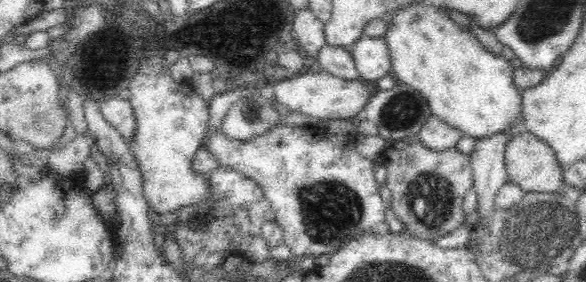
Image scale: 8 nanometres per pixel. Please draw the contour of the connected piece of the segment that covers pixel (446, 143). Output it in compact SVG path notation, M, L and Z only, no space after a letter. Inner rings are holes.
M433 114L418 134L421 137L421 143L433 150L445 150L455 147L463 136L461 131L445 124L443 120Z

